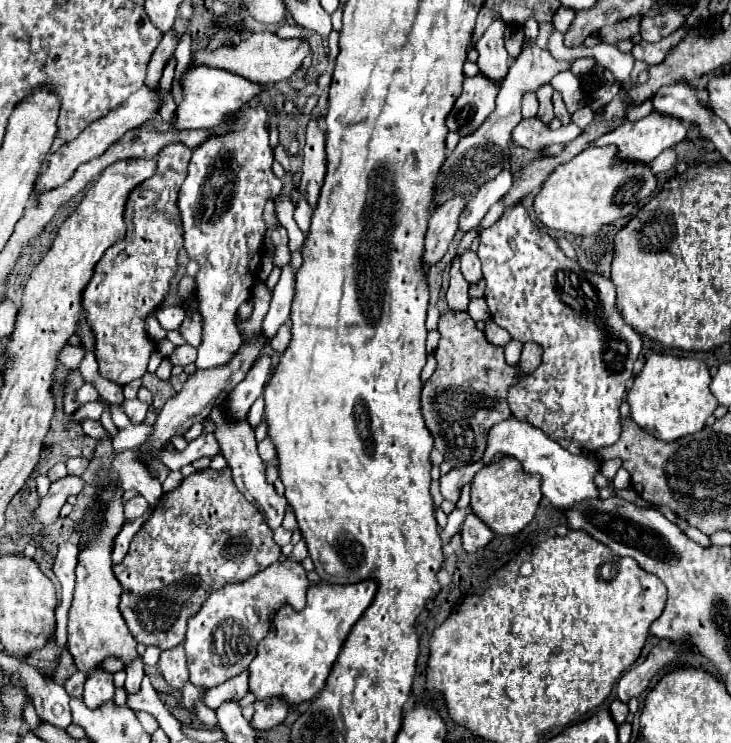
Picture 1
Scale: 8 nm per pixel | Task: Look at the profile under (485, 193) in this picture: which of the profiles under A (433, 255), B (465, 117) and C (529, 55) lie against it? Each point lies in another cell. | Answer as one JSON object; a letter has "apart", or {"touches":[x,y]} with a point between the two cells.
{"A":{"touches":[461,213]},"B":"apart","C":{"touches":[488,180]}}

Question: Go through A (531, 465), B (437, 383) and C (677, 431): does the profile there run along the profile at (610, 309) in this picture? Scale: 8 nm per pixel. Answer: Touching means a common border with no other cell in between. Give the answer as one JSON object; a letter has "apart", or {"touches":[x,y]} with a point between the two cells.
{"A":{"touches":[551,437]},"B":{"touches":[507,395]},"C":{"touches":[628,386]}}

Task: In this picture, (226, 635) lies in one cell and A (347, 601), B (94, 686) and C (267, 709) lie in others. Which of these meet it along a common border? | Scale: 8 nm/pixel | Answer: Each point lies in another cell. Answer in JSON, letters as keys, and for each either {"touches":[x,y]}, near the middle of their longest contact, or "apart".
{"A":{"touches":[272,620]},"B":"apart","C":"apart"}

